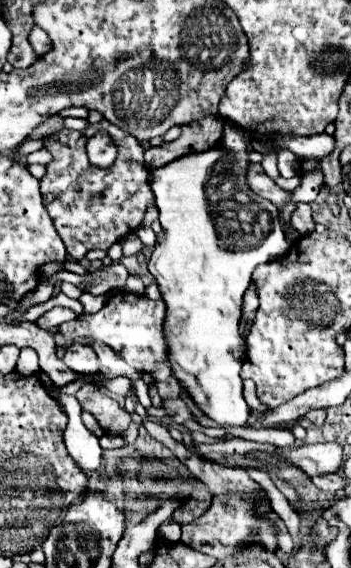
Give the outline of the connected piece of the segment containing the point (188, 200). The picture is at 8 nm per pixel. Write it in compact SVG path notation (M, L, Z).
M227 122L221 143L227 149L185 155L185 159L167 163L151 173L151 189L165 235L157 235L149 259L149 273L155 277L167 305L165 341L169 343L173 377L207 417L217 423L245 425L251 417L251 409L243 399L243 379L239 377L245 357L245 341L239 333L243 295L251 283L253 269L259 263L281 259L287 253L289 243L285 241L283 226L279 223L279 209L266 199L261 205L269 217L257 217L251 223L239 223L239 227L213 225L205 195L207 181L225 175L239 183L249 165L247 131Z

